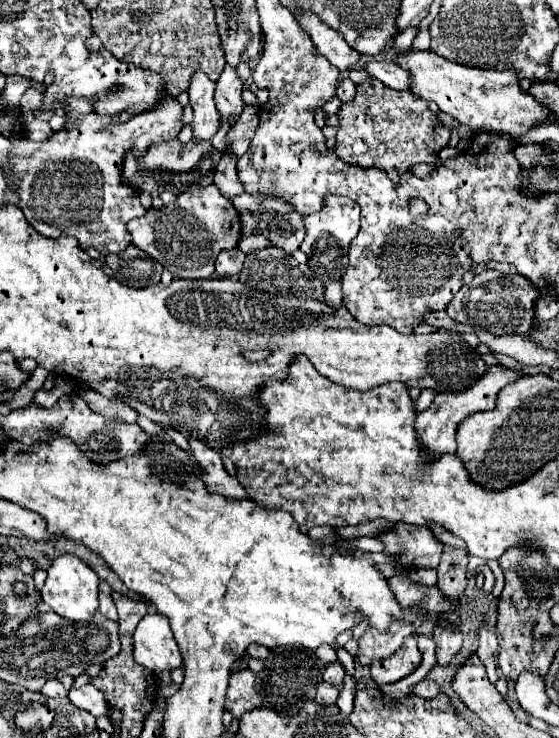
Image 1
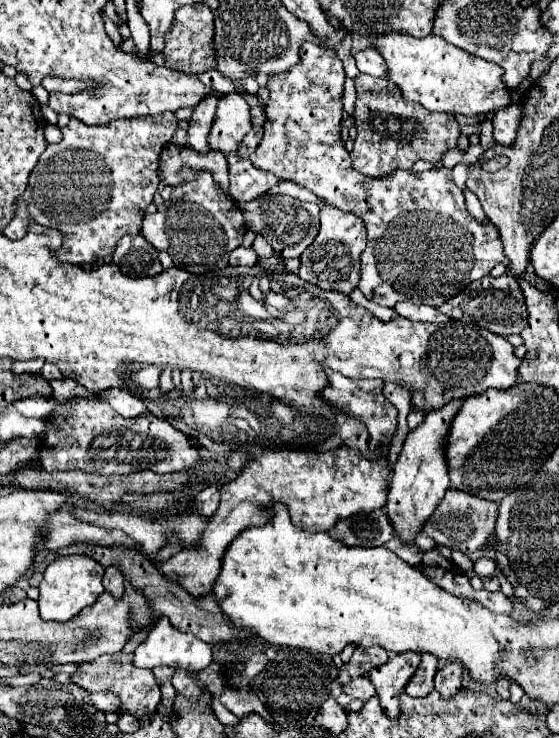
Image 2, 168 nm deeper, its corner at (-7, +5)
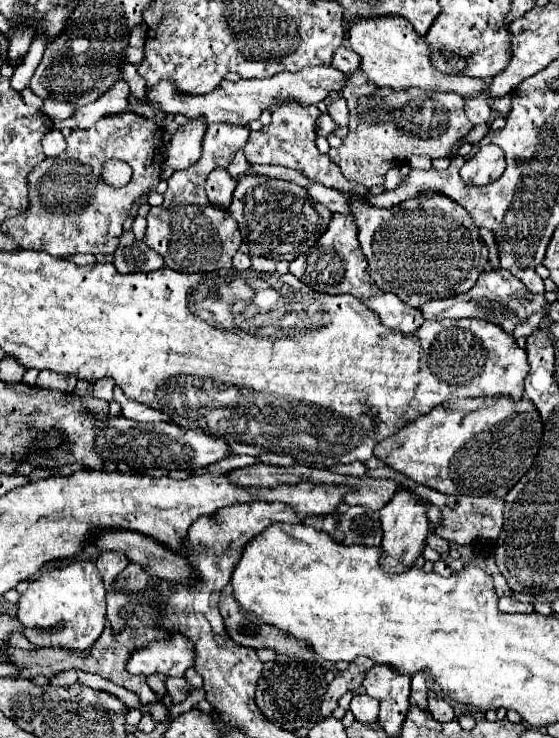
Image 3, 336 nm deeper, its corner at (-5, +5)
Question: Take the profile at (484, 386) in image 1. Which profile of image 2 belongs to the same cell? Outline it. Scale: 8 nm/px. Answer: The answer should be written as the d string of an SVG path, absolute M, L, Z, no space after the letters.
M452 400L444 408L436 412L428 412L424 416L424 422L408 434L402 446L384 506L392 522L392 528L402 544L414 544L416 534L422 532L426 520L432 516L432 512L436 510L436 506L444 498L444 492L450 486L448 466L444 460L444 436L448 434L448 424L452 422L452 416L458 412L460 404L462 400Z

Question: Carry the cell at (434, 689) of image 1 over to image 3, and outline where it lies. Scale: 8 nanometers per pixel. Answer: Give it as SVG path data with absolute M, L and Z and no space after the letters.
M434 690L428 692L428 708L430 708L430 714L438 722L450 722L450 720L454 720L454 708L450 706L450 702L444 696L438 696Z

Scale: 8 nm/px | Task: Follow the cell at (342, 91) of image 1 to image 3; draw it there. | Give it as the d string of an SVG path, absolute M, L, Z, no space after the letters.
M338 96L338 98L336 98L332 104L330 104L328 112L330 112L332 120L334 120L334 122L336 122L340 128L348 126L348 118L350 118L350 114L348 114L348 106L346 106L346 100L344 100L342 96Z

